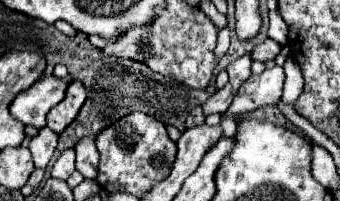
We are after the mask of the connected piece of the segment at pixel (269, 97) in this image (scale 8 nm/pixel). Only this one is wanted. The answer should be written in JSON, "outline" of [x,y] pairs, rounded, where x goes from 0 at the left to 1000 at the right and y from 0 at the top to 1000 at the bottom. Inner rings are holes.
{"outline":[[[806,328],[800,348],[776,348],[765,378],[735,378],[688,478],[665,577],[688,587],[718,557],[741,557],[782,517],[812,517],[829,478],[835,428],[835,348]]]}

